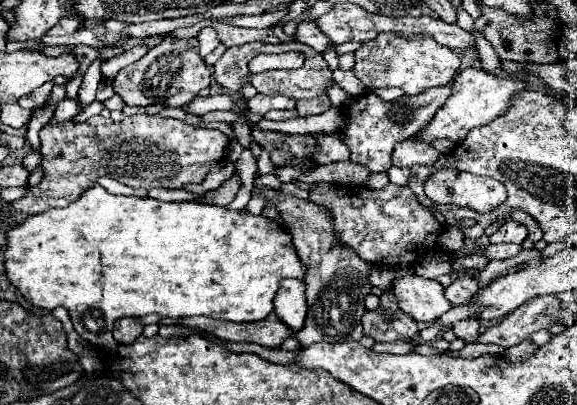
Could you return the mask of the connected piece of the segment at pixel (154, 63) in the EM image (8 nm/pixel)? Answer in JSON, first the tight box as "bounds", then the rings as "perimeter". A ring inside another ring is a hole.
{"bounds":[113,38,211,106],"perimeter":[[[165,38],[155,48],[151,48],[141,60],[119,70],[113,80],[113,90],[119,94],[127,106],[149,106],[175,96],[177,92],[199,94],[211,84],[211,72],[199,56],[197,38]]]}

